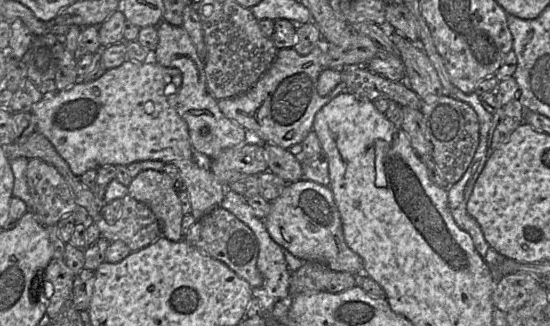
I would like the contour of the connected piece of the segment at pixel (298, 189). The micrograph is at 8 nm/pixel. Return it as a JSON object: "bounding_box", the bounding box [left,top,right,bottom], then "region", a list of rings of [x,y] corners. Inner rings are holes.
{"bounding_box":[263,180,363,275],"region":[[[299,180],[286,185],[282,194],[270,202],[270,212],[263,219],[272,239],[282,248],[305,262],[318,262],[335,272],[348,272],[353,275],[363,273],[363,260],[346,244],[340,213],[329,186],[323,186],[309,180]]]}

